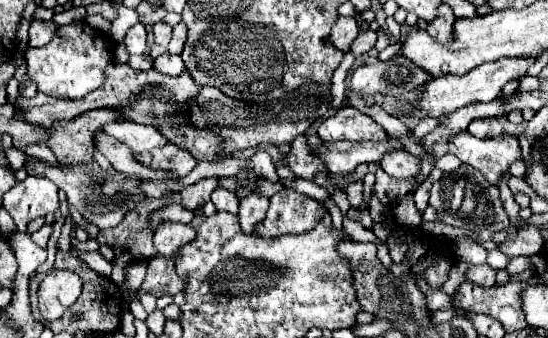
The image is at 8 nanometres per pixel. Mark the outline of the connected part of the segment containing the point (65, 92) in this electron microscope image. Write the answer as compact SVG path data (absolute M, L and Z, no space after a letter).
M78 20L68 26L60 26L50 44L42 48L26 48L24 56L28 62L28 76L38 82L38 90L54 98L84 98L88 92L104 84L104 68L112 62L112 54L106 48L110 42L102 32L90 28Z

